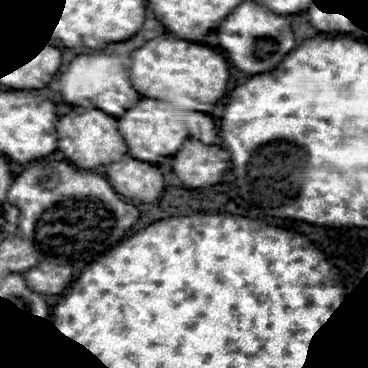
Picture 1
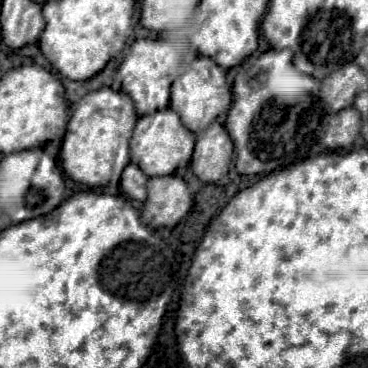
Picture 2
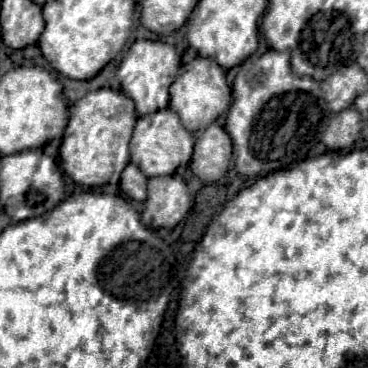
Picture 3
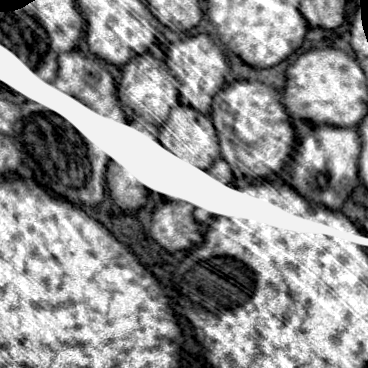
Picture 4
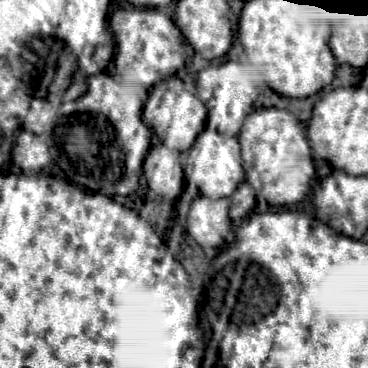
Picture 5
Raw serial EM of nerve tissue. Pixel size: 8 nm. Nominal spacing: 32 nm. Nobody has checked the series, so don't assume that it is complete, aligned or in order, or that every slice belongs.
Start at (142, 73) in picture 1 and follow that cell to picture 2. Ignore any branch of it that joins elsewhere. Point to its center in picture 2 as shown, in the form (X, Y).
(95, 150)

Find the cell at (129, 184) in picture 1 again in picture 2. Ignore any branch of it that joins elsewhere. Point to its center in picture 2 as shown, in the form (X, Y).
(211, 159)

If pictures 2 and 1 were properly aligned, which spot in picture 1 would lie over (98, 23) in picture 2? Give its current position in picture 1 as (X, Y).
(82, 14)

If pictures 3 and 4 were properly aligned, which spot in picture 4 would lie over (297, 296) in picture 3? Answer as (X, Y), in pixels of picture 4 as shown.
(52, 325)

